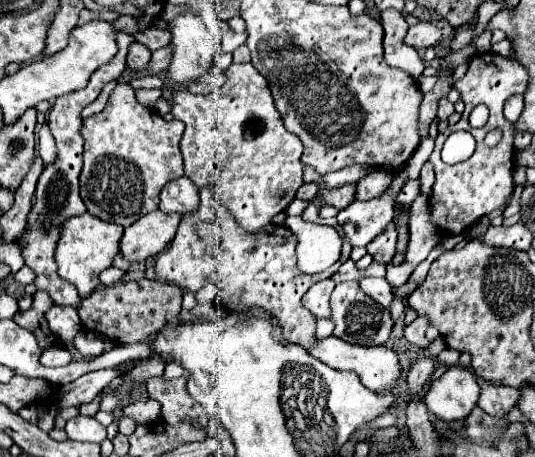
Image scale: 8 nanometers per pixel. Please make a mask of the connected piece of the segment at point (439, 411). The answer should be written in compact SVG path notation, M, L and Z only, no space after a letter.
M450 366L440 378L430 384L424 396L428 410L444 420L454 422L466 418L478 402L480 386L472 370L462 366Z

